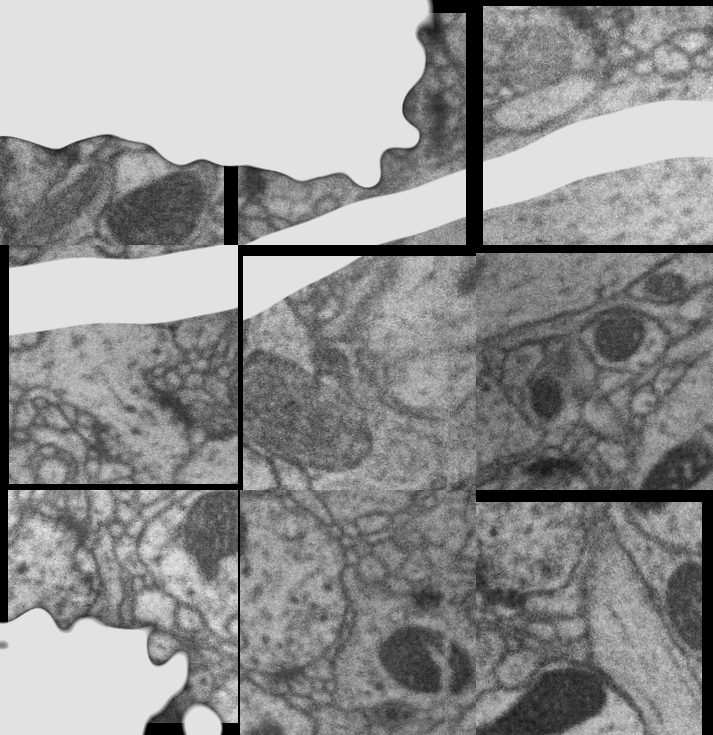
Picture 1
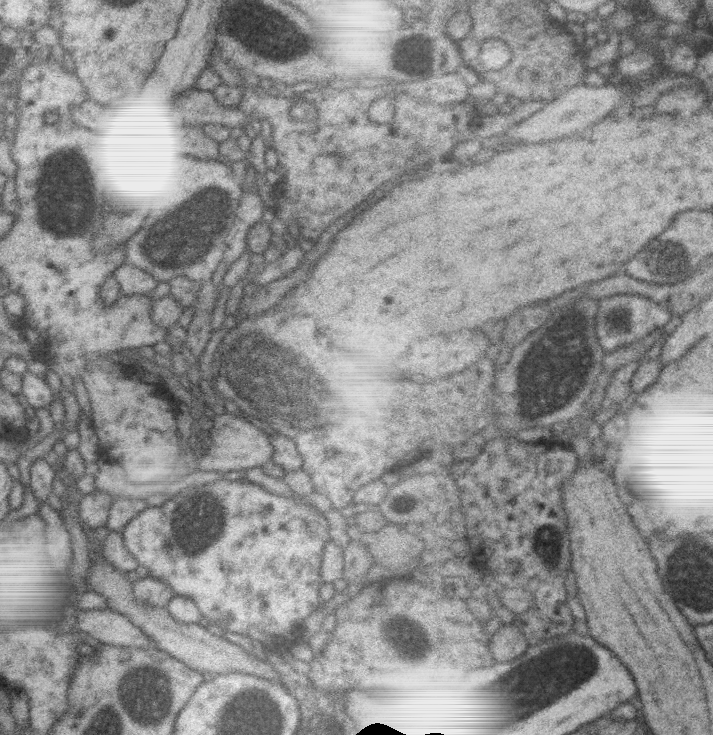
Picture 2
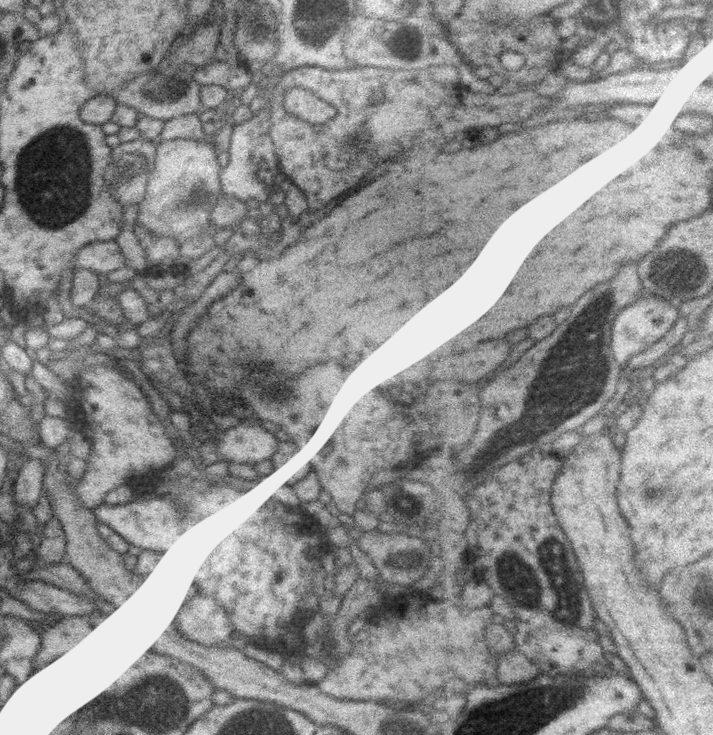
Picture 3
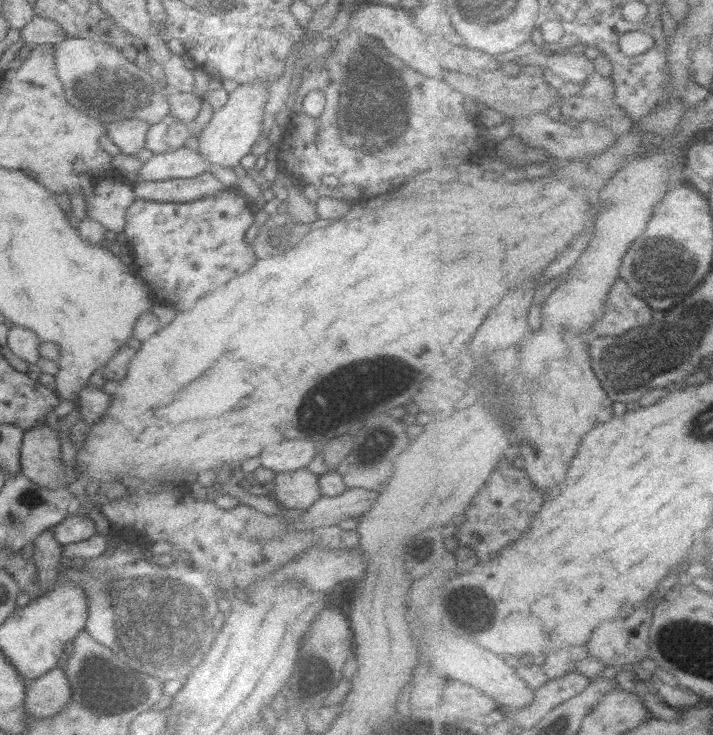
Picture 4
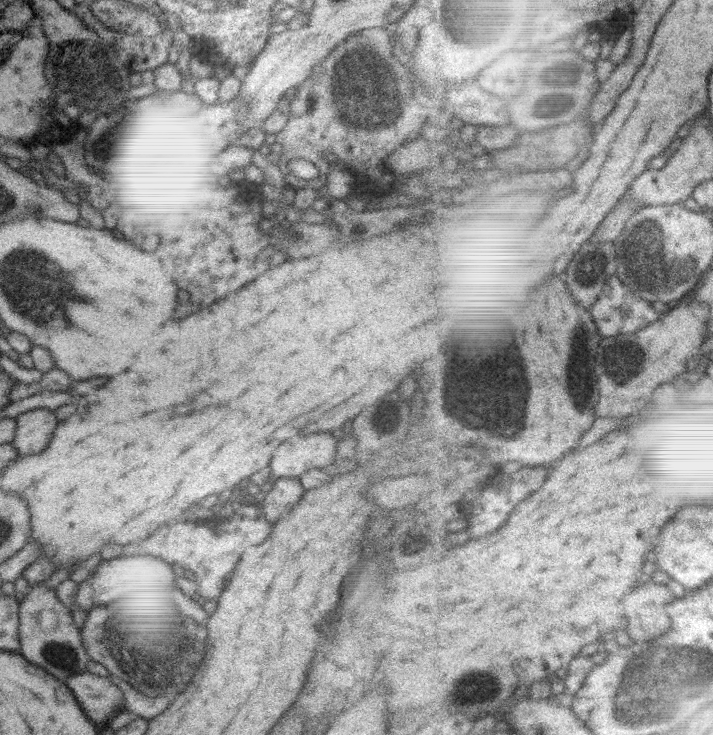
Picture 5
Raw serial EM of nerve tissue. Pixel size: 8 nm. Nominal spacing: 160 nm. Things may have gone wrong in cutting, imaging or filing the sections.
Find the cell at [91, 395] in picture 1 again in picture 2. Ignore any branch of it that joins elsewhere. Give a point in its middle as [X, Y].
[62, 169]

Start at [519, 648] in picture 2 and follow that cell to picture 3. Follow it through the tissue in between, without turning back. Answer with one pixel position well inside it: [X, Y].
[515, 669]

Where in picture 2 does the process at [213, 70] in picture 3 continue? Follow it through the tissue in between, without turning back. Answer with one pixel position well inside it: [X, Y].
[327, 170]

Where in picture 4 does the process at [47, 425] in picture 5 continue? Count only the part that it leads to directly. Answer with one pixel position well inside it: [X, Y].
[39, 452]

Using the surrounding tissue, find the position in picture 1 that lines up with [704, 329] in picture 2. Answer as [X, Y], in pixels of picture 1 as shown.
[708, 347]

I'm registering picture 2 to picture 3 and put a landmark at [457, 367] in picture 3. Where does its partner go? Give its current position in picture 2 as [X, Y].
[445, 354]

